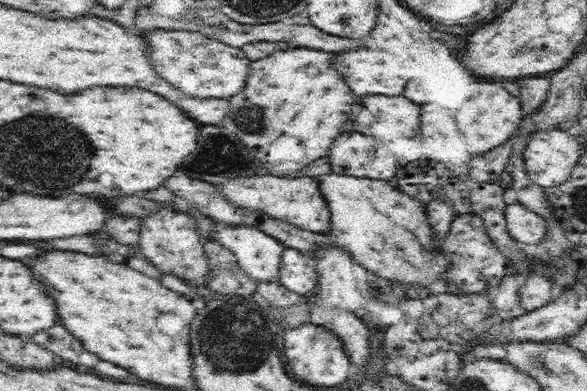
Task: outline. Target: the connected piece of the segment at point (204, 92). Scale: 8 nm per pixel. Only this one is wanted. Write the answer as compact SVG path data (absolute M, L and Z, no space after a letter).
M146 28L142 31L142 39L146 45L144 55L152 69L184 95L194 99L220 99L236 95L244 85L248 61L240 48L190 30Z

